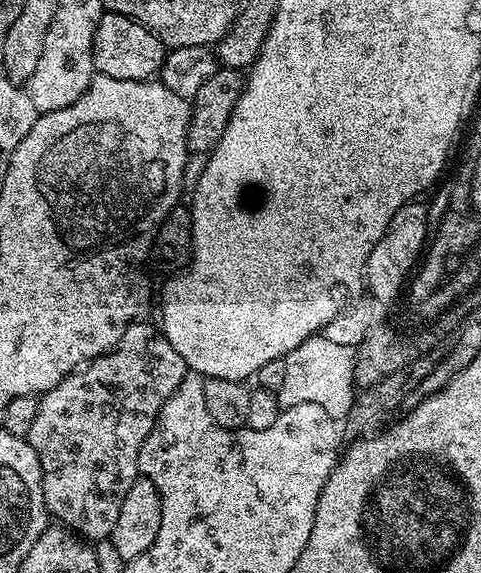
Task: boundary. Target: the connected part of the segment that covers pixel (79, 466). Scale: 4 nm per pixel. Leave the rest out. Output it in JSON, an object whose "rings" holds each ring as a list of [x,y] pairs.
{"rings":[[[137,320],[130,323],[126,330],[122,332],[122,338],[118,340],[118,344],[109,354],[102,354],[88,365],[81,366],[73,374],[67,374],[54,388],[50,388],[46,393],[39,395],[38,412],[34,416],[34,424],[30,424],[27,440],[34,448],[34,452],[40,457],[44,507],[48,509],[49,515],[57,523],[67,526],[69,530],[75,532],[79,537],[91,540],[93,543],[111,539],[114,524],[118,524],[118,508],[122,504],[122,496],[126,496],[126,492],[130,492],[130,484],[134,484],[134,480],[140,474],[138,452],[142,448],[146,436],[150,436],[162,404],[166,404],[166,400],[174,394],[178,384],[182,384],[185,374],[189,373],[188,365],[182,360],[182,356],[178,356],[178,352],[174,352],[170,340],[166,340],[166,336],[159,325],[152,323],[151,326],[146,321]]]}

